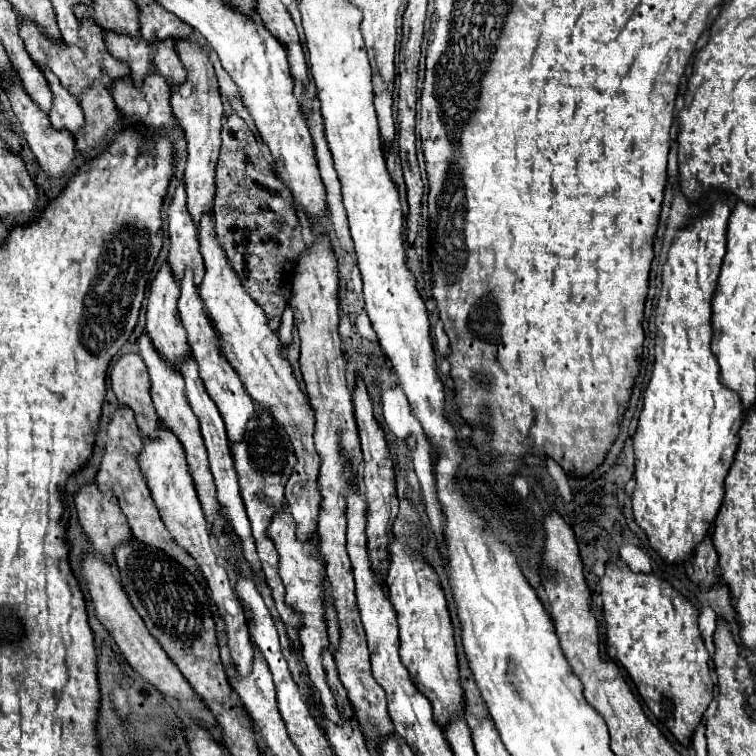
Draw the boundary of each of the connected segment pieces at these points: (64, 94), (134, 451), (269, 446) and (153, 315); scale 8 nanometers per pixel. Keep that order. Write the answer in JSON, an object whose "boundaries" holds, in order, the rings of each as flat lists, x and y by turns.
{"boundaries":[[[44,69,44,75,48,79,48,85,52,89,54,95,54,105,50,111,50,123,54,129,66,129,66,131,80,131,84,127,84,113,82,107,78,103,78,99,74,99,74,95,70,95,58,81,58,77,50,71]],[[120,405,110,415,110,423,108,423,108,431,106,431,106,447,104,447,102,463,100,463,100,469,98,469,98,475,96,475,98,487,100,487,100,491,114,491,114,495,120,501,120,509,128,519,132,535,138,541,166,551,178,563,182,563,184,567,188,567,190,571,200,575,200,569,194,563,194,559,186,551,182,551,182,547,178,547,178,543,174,543,174,537,168,535,168,531,166,531,166,527,164,527,164,523,160,519,160,513,158,513,156,505,154,505,154,501,150,497,150,489,146,487,146,481,144,481,144,477,142,477,142,473,138,469,138,463,136,463,136,455,138,455,140,449,142,449,142,437,140,437,140,429,138,429,138,425,134,421,132,409]],[[258,407,258,415,248,421,242,441,234,443,230,449,232,449,234,469,238,473,240,495,242,495,250,525,252,525,252,537,256,539,256,551,258,551,258,557,262,563,266,583,272,589,272,597,274,597,278,615,286,625,286,633,288,633,292,651,296,655,302,655,302,647,300,647,300,639,298,639,298,631,302,629,302,613,288,607,284,601,284,585,278,575,278,553,276,553,274,541,266,535,266,527,270,527,272,515,276,515,276,511,284,507,284,485,296,465,294,447,290,447,290,439,286,435,284,427,280,423,276,423,274,417,268,411,264,411,264,407]],[[168,261,162,263,158,275,154,277,152,285,150,285,150,291,148,291,148,301,146,301,146,331,154,343,154,347,172,363,178,367,178,363,182,361,182,357,186,355,186,351,190,351,188,343,186,343,186,331,178,319,178,307,176,307,176,301,178,301,178,295,180,295,180,287,178,287,178,281,174,279,174,273,168,265]]]}

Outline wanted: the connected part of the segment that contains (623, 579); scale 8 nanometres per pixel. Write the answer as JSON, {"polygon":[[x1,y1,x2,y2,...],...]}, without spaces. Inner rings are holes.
{"polygon":[[622,559,606,563,606,573,600,579,600,595,604,601,608,657,618,661,626,669,640,697,656,715,656,719,660,719,682,745,688,745,694,727,702,721,702,713,712,701,712,687,714,687,708,665,710,655,708,649,704,647,698,629,698,609,668,581,652,573,634,573]]}

